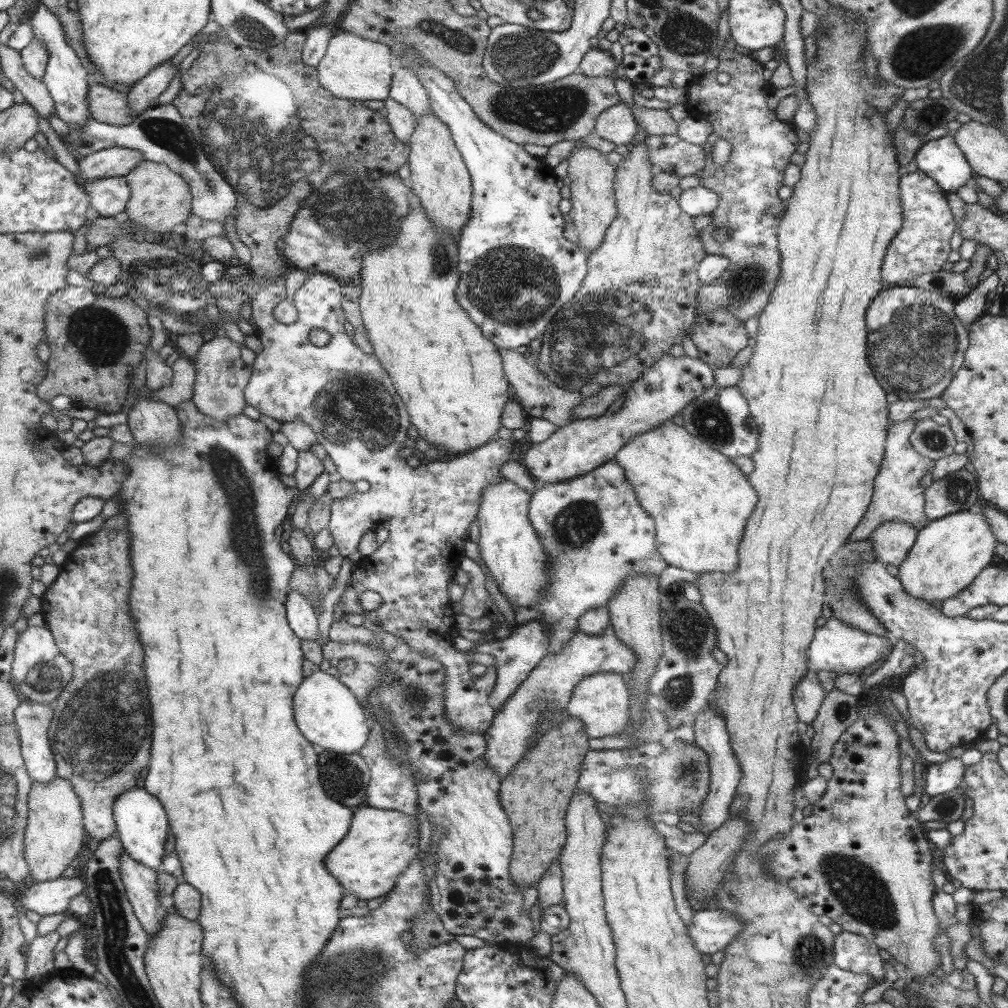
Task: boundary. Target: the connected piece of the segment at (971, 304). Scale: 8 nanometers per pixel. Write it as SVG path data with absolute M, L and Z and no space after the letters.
M993 272L989 277L981 281L977 287L973 287L956 304L956 316L959 317L963 329L969 333L969 327L974 324L984 313L985 295L999 289L997 285L998 276Z

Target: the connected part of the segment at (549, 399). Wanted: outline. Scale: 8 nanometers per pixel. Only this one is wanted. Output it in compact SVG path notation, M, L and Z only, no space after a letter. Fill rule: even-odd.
M501 349L500 359L504 361L505 376L508 376L509 384L513 387L513 399L525 412L533 417L547 419L558 427L574 420L572 410L584 402L580 391L567 392L549 382L535 364L531 366L527 363L522 351Z

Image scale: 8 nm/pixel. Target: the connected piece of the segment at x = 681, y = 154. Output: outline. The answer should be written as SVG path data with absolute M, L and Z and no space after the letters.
M676 134L646 135L643 144L653 166L661 168L663 172L671 172L678 177L693 176L704 167L703 148L681 140Z

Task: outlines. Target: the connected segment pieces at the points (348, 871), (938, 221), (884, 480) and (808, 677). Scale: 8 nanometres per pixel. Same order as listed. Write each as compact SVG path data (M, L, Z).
M364 804L355 810L352 828L329 852L324 864L342 887L349 888L358 900L367 901L387 895L396 886L409 863L421 854L417 845L417 824L407 814L395 810L379 810Z
M919 170L906 172L905 180L901 180L898 187L900 196L905 196L905 228L901 228L900 232L893 237L892 243L885 252L883 264L881 264L881 280L886 287L906 286L906 281L911 281L921 274L941 271L941 266L947 262L947 254L949 254L949 236L955 228L955 222L951 218L949 206L945 201L946 194L928 174Z
M910 418L891 423L888 438L884 440L884 458L880 465L880 471L875 477L875 486L872 488L871 503L868 504L867 511L857 523L855 530L849 535L849 540L869 539L870 534L881 522L890 520L905 522L917 530L921 530L928 523L929 520L924 513L924 487L919 484L919 480L931 473L934 460L921 456L909 444L910 431L915 428L917 423L917 420Z
M808 667L799 684L793 687L793 705L796 706L797 717L800 718L801 723L807 725L816 719L824 696L815 671Z

